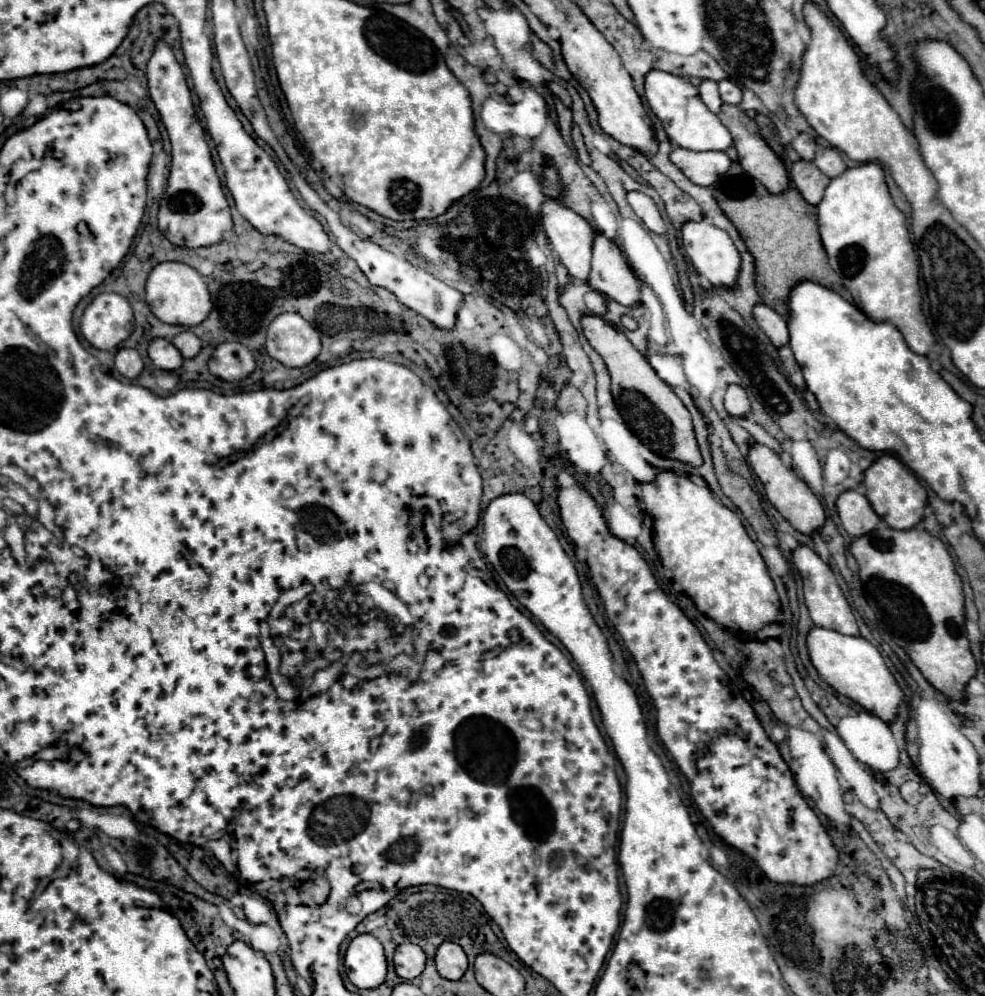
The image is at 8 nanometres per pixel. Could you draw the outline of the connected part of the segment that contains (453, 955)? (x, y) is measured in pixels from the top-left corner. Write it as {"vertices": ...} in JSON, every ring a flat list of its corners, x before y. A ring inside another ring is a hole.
{"vertices":[[443,942,439,948,437,948,437,954,435,954,435,964,437,964,437,970,443,978,447,980,459,980,469,962,467,962,467,954,463,952,463,948,455,942]]}

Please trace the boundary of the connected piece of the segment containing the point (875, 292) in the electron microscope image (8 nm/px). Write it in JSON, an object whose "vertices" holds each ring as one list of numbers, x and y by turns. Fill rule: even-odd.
{"vertices":[[859,164,833,178,817,210,829,264,843,278,855,304,871,320,895,324,913,352,927,354,933,346,933,332,921,312,919,260,907,230,907,218,893,204,881,164]]}

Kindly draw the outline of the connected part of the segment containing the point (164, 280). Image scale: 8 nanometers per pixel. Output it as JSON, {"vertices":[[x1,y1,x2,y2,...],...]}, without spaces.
{"vertices":[[163,262,157,264,149,278,147,278,147,304,151,306,153,314,165,324,179,324,179,326,197,326,201,324,213,304,207,290,203,276,187,264,181,262]]}

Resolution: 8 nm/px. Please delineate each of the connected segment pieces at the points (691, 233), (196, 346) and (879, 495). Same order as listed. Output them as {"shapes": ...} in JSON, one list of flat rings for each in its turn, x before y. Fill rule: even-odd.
{"shapes":[[[703,220,703,222,687,222,681,234,683,234,683,248,701,276,705,276,715,288,737,288,741,254,737,252,737,248,733,246,733,240,725,230]],[[189,330,177,334,175,340,173,340,173,344,175,344,177,350,183,354,183,358,193,358,193,356,197,356,199,350,201,350,201,340,199,340,193,332,189,332]],[[885,454,877,462,873,462,873,466,865,470,863,486,865,486,865,496,871,502,873,510,891,528,909,530,923,520,923,512,927,506,927,492,923,484,917,480,917,476,911,474,911,470,903,462,899,462,895,456]]]}

